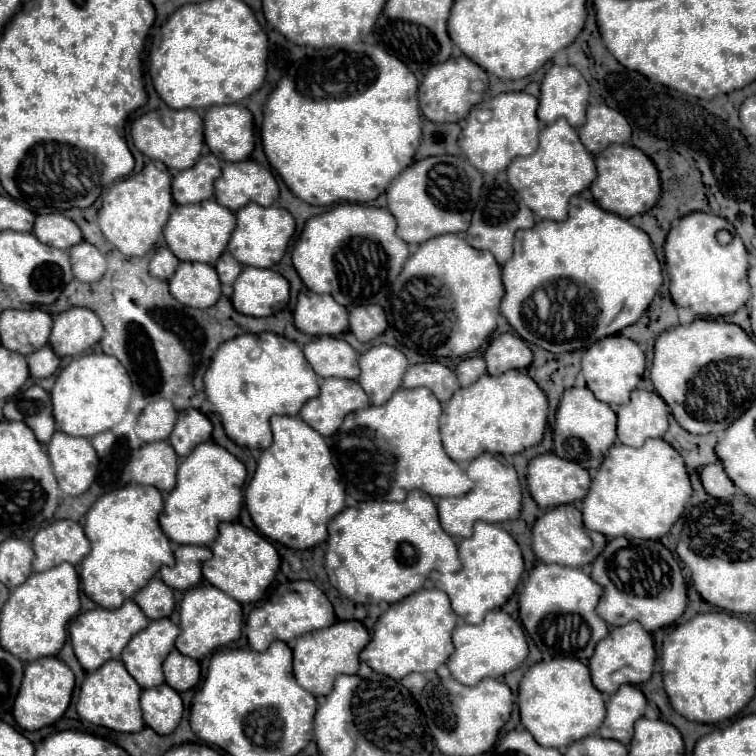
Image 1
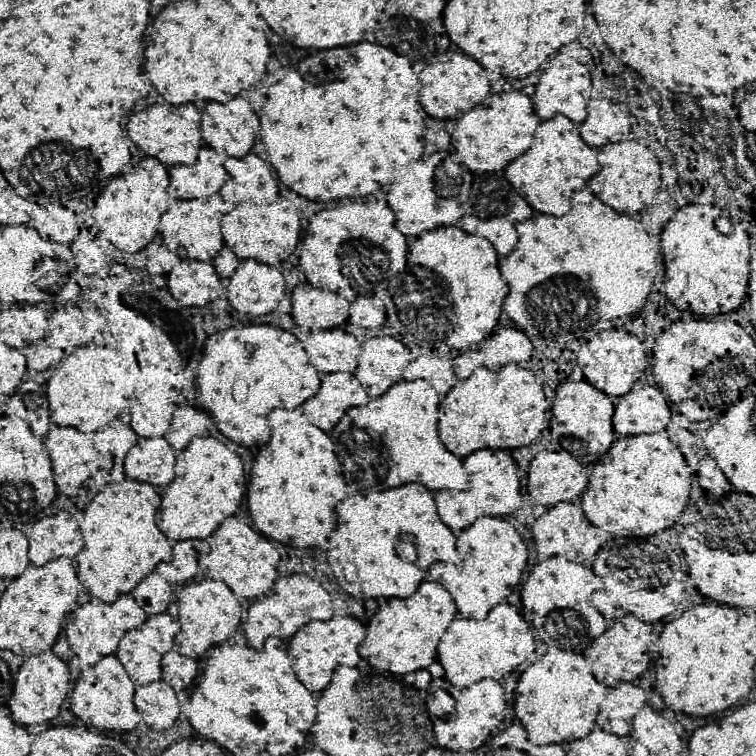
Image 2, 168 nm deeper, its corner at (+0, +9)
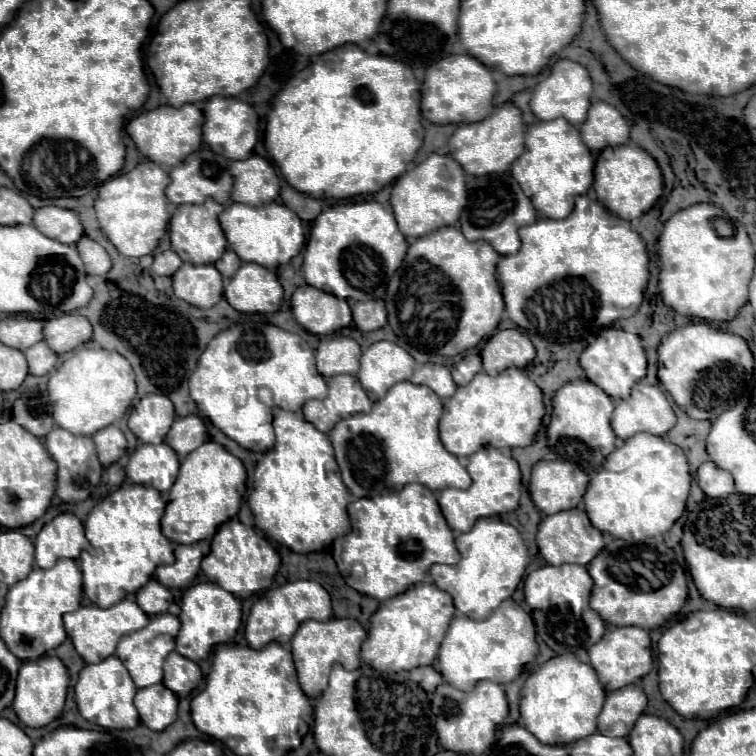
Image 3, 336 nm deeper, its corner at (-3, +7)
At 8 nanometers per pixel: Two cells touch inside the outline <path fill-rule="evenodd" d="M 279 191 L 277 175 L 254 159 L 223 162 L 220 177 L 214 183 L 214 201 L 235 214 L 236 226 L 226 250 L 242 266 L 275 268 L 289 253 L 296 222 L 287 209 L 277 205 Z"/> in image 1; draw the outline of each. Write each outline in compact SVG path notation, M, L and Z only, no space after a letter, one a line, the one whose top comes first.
M254 159L223 162L222 172L214 183L214 201L237 212L247 203L277 205L280 189L277 175Z
M251 202L234 214L236 226L226 247L231 256L242 266L256 268L275 268L278 266L286 253L289 253L290 243L295 239L296 222L291 213L278 205L261 206Z

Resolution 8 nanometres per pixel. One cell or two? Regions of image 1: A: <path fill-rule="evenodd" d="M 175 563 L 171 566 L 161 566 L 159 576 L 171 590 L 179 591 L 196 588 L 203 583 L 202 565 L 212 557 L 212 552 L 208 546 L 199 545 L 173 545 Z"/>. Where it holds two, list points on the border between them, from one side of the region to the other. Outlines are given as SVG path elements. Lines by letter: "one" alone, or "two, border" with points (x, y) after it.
A: one

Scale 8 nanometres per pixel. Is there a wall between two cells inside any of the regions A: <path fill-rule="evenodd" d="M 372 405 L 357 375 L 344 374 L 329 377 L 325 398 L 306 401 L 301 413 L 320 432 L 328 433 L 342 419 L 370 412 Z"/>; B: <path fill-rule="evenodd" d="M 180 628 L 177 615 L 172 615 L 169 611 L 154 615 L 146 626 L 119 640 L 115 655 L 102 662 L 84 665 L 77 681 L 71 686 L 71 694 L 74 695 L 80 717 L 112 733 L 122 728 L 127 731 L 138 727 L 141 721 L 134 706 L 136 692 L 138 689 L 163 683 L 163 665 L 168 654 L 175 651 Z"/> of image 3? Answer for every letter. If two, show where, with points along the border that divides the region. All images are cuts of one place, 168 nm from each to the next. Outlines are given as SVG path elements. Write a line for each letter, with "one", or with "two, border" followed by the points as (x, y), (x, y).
A: one
B: two, border (115, 654), (129, 673), (137, 689)

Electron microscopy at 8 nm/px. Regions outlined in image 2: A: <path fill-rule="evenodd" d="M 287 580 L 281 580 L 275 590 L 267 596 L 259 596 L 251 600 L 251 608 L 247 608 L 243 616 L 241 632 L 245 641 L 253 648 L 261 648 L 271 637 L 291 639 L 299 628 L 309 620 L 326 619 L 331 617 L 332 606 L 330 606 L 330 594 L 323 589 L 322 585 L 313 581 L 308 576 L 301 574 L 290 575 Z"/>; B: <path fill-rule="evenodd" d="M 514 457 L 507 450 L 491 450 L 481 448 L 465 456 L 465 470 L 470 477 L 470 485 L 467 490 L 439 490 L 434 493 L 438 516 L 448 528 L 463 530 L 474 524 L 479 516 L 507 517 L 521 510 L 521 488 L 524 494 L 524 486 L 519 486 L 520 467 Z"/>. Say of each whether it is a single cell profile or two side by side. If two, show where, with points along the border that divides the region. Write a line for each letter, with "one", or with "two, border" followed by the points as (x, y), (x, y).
A: one
B: one

